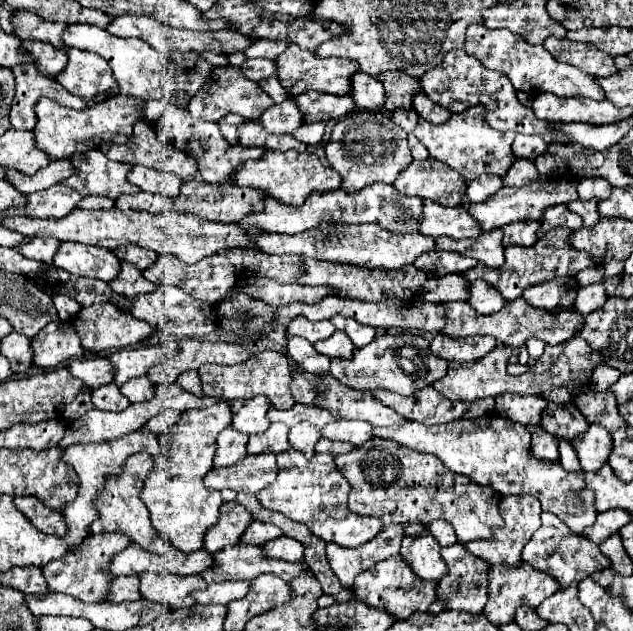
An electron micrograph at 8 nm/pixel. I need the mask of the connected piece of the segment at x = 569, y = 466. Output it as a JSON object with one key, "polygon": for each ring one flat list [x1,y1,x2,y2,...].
{"polygon":[[560,441,560,465,562,465,568,473,578,473,578,471,582,471,580,461,578,461,578,457,576,457,576,453,574,453,574,447,572,447,570,443,566,443,566,441]]}

